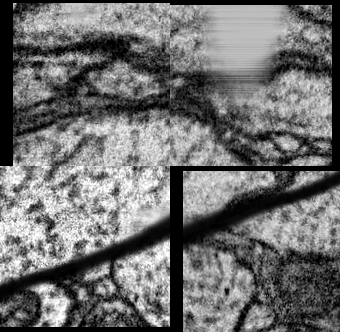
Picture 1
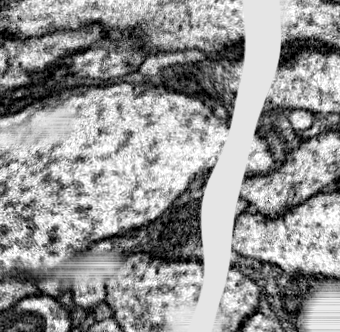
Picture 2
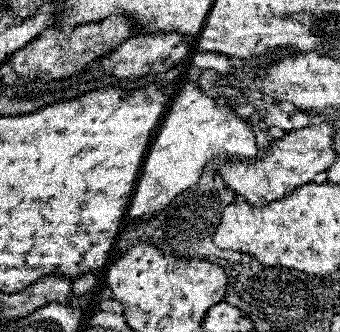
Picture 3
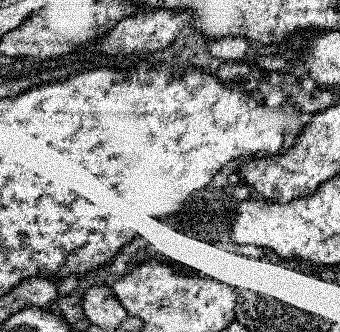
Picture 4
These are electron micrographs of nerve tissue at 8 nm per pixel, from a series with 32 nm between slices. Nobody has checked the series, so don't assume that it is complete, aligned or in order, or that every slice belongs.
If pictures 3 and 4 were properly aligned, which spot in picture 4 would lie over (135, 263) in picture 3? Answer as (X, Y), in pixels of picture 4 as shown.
(145, 280)

